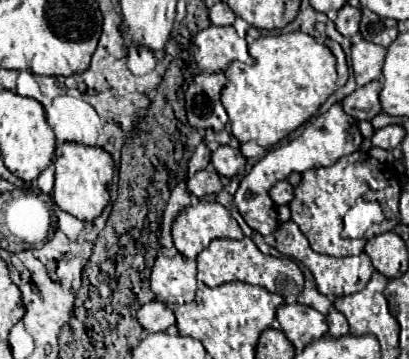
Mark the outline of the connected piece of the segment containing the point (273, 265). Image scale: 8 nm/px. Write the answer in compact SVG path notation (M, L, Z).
M243 237L241 241L211 241L211 245L197 255L197 281L205 283L207 287L219 287L229 281L245 281L249 285L259 285L281 297L299 295L303 291L303 273L297 267L297 263L289 257L279 259L273 255L263 255L249 237Z

